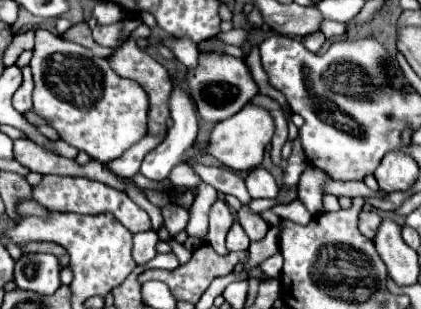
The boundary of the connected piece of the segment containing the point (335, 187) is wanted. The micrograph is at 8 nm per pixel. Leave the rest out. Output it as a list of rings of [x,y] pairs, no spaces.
[[[329,180],[325,182],[323,186],[323,194],[333,194],[333,196],[349,196],[349,198],[355,198],[355,196],[381,196],[383,192],[373,192],[365,186],[365,182],[335,182],[335,180]]]

